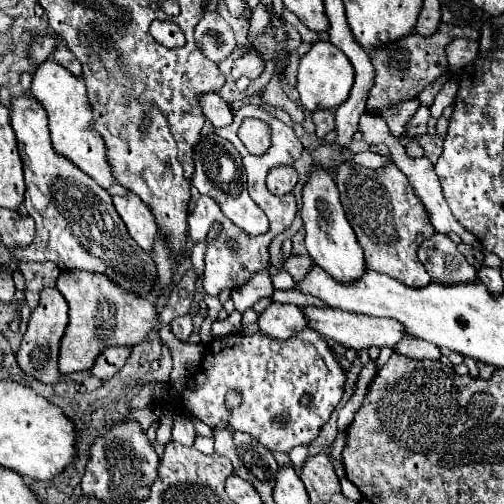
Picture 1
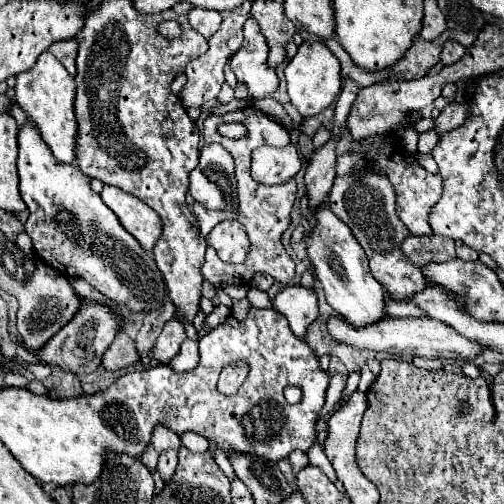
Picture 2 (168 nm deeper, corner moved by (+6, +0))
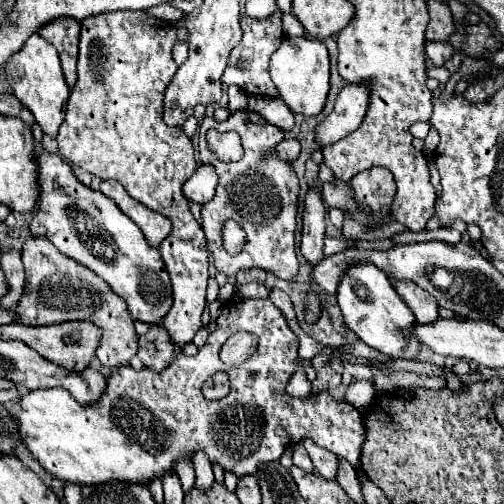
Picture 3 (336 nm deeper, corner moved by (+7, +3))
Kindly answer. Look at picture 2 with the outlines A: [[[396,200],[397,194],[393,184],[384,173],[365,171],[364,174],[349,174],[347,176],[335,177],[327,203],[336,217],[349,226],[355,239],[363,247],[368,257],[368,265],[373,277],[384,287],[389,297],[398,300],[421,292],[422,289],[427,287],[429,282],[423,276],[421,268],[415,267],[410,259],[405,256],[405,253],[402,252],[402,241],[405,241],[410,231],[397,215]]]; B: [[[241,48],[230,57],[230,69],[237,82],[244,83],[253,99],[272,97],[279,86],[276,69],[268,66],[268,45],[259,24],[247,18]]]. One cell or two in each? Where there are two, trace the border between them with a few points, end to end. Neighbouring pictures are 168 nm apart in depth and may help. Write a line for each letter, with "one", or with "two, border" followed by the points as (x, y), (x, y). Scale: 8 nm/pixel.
A: one
B: one

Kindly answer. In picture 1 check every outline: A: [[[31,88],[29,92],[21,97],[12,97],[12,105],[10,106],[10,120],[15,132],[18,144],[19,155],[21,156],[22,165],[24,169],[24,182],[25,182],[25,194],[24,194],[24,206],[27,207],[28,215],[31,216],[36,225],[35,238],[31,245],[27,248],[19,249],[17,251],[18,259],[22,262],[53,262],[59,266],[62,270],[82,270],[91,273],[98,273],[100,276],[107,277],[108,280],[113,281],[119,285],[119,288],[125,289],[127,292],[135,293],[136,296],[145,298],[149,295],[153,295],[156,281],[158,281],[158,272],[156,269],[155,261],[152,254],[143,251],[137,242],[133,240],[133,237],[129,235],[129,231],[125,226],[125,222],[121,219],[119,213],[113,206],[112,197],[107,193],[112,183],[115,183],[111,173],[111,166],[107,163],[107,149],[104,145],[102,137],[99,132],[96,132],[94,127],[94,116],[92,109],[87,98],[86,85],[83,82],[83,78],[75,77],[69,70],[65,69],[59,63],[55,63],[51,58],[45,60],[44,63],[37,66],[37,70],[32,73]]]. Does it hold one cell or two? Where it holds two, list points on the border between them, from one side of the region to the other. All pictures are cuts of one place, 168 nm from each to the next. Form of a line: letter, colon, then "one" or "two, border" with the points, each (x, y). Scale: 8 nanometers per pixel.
A: two, border (26, 93), (46, 113), (45, 116), (52, 147), (99, 185), (106, 188)

